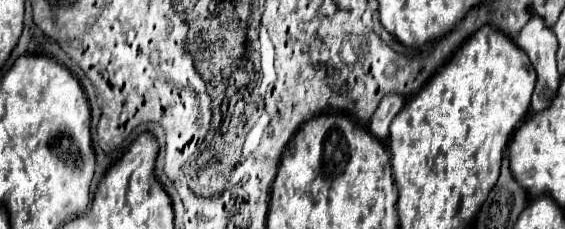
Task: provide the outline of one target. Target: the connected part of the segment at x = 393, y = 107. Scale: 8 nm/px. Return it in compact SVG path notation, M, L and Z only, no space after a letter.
M400 94L384 96L380 100L376 112L372 114L370 124L368 124L368 130L372 132L372 136L376 136L378 140L386 140L388 138L388 126L402 106L404 106L404 96L400 96Z

